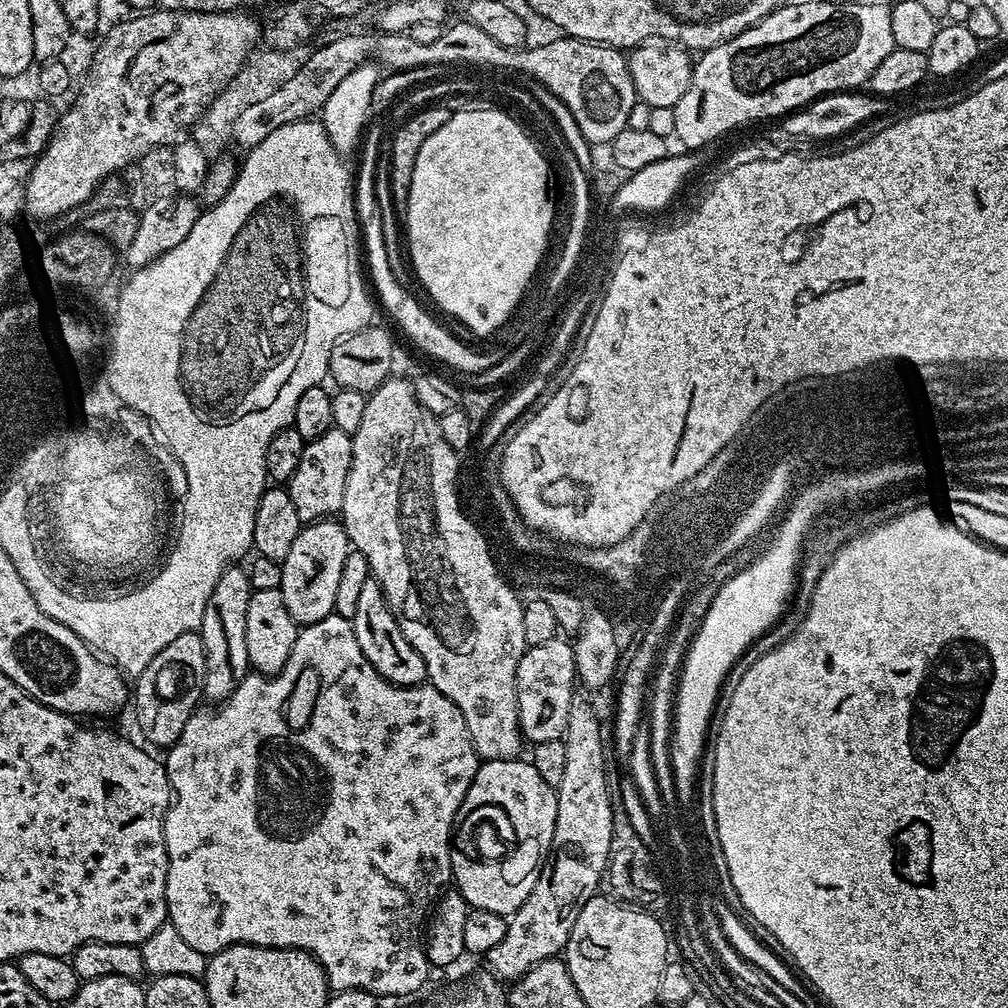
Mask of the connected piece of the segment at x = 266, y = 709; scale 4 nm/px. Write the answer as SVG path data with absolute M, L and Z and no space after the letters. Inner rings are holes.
M338 615L327 616L322 618L322 622L309 624L299 629L294 650L286 662L284 669L270 676L261 676L259 674L249 674L245 676L244 681L232 691L232 697L223 701L219 705L216 716L212 712L197 710L186 722L186 730L178 738L178 742L167 749L162 763L164 769L168 772L168 780L172 783L173 801L168 805L168 812L164 816L164 841L168 851L168 873L166 874L166 902L168 903L168 920L178 930L183 941L192 946L194 950L203 952L206 957L213 956L216 952L226 950L235 944L253 944L263 948L300 948L303 952L310 953L316 961L324 967L324 973L328 979L329 989L336 992L345 992L351 988L357 988L363 992L369 992L370 995L383 998L383 996L408 996L411 992L416 992L428 980L428 971L430 965L428 956L424 952L424 940L422 939L422 929L429 919L430 913L438 897L449 887L452 880L452 863L450 854L452 853L452 829L461 815L460 807L462 798L466 798L466 790L470 790L472 779L478 767L478 757L472 739L470 730L466 730L466 718L454 706L446 694L442 694L437 688L432 687L431 683L425 682L415 686L405 686L403 684L392 684L362 654L362 646L358 646L358 638L352 629L351 620L342 618Z

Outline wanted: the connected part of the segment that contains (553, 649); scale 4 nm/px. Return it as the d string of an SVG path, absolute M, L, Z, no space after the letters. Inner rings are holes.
M557 638L525 647L518 662L516 675L518 722L521 737L529 745L561 739L568 725L572 698L578 688L578 677L573 645L569 641L567 644L563 639Z

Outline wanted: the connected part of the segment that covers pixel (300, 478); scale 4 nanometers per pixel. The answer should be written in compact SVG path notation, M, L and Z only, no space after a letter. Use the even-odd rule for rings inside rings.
M335 426L317 440L307 441L302 450L302 462L298 462L298 470L286 485L294 506L298 509L298 518L302 522L315 522L337 515L342 506L342 498L346 494L346 474L350 474L352 461L351 435Z

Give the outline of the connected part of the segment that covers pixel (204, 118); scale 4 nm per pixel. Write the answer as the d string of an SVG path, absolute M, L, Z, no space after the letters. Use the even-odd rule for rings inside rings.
M307 45L296 47L291 51L276 51L269 48L260 48L253 51L242 70L231 79L224 90L212 99L206 111L197 120L192 128L192 139L195 144L202 147L204 153L216 156L221 153L224 141L231 139L234 122L245 108L263 101L265 97L273 94L287 81L289 81L310 56L311 49Z

